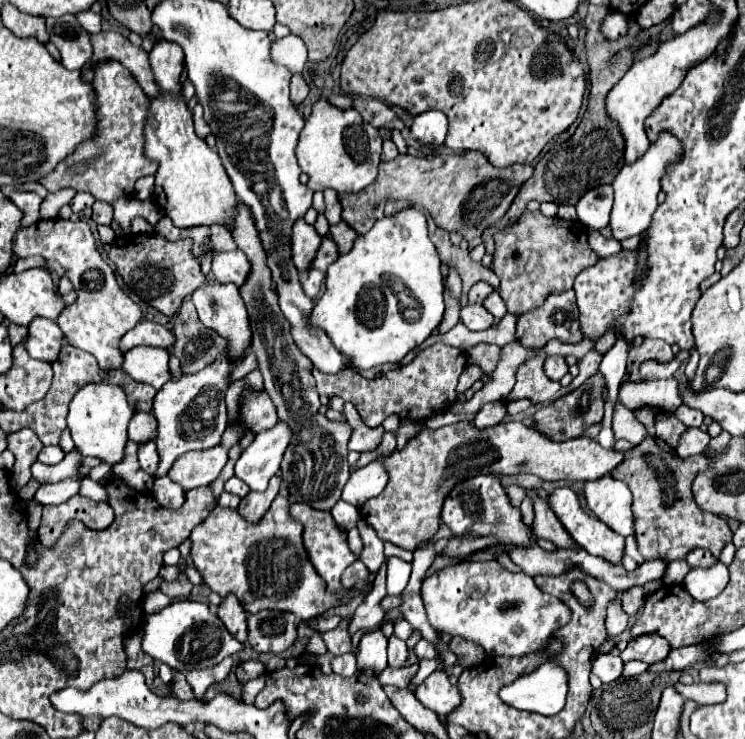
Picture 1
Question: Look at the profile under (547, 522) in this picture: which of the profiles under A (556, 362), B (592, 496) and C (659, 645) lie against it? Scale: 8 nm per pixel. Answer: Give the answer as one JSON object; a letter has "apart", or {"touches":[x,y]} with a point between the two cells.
{"A":"apart","B":"apart","C":"apart"}

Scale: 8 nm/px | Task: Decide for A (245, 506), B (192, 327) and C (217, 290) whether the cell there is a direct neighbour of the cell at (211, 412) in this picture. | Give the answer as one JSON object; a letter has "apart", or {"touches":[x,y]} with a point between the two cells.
{"A":"apart","B":{"touches":[204,367]},"C":{"touches":[229,358]}}

